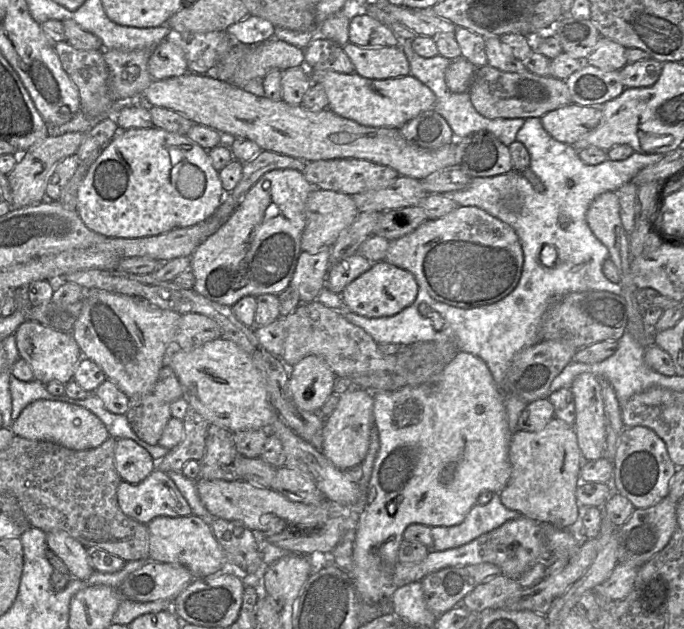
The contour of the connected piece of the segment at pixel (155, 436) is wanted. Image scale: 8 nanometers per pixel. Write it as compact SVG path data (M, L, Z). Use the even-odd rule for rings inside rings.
M164 366L153 389L129 398L125 414L136 435L150 445L158 445L171 418L170 405L183 396L182 386L169 366Z

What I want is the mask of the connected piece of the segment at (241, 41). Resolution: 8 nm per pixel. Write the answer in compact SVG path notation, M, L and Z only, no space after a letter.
M249 15L229 26L226 32L238 45L251 46L272 39L275 35L275 26L264 18Z

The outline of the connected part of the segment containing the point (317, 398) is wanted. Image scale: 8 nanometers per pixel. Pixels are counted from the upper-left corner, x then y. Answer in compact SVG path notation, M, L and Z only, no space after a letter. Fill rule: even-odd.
M310 355L290 368L289 389L295 405L319 412L333 394L336 375L321 357Z

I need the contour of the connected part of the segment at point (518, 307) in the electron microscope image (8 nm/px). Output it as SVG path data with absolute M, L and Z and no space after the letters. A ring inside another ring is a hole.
M537 117L525 119L516 141L528 150L529 169L543 184L543 192L538 192L521 172L512 169L502 175L473 177L465 189L442 193L458 207L480 208L516 232L524 263L519 282L509 295L491 305L461 309L438 302L426 290L419 288L414 303L391 317L366 318L349 310L340 311L351 324L364 330L377 344L408 346L416 342L453 342L459 352L475 355L486 363L501 391L514 356L540 342L539 326L552 300L568 293L585 291L607 291L622 296L620 285L609 281L602 271L603 263L609 259L609 252L590 230L586 212L599 194L617 191L641 169L656 163L664 155L634 151L625 160L606 159L597 165L587 165L580 159L574 146L552 138ZM511 199L518 201L518 209L508 206ZM569 222L572 222L569 229L561 228L562 223ZM421 303L427 304L444 319L442 331L434 330L431 320L420 315L418 309Z

